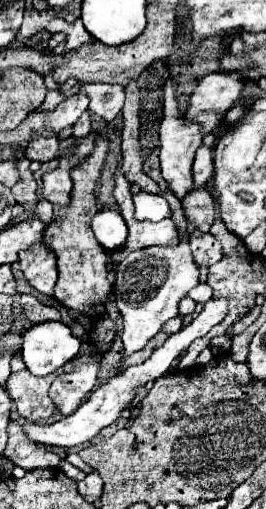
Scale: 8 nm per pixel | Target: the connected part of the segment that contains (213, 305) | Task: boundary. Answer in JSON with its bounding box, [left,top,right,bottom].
[23,299,227,449]

